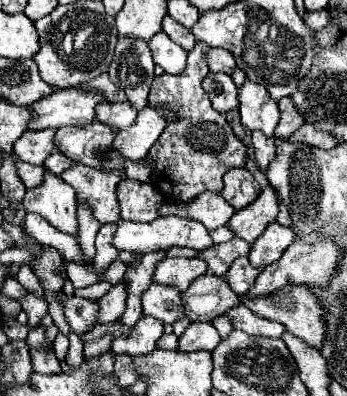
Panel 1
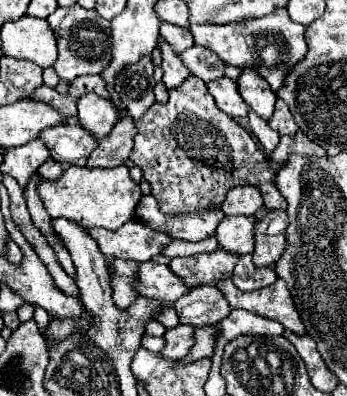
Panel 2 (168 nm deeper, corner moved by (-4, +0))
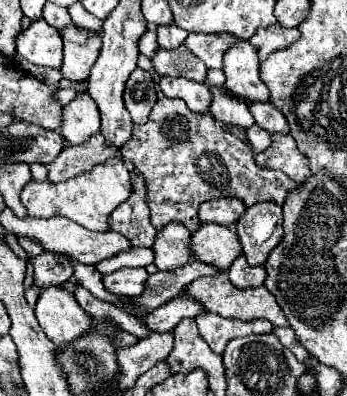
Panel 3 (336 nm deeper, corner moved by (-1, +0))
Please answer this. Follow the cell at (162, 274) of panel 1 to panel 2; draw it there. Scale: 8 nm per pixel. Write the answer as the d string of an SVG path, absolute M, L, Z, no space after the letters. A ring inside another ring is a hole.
M153 261L139 265L135 289L143 297L169 301L169 303L175 303L181 295L189 291L187 283L183 283L179 275L175 275L167 265L159 265Z

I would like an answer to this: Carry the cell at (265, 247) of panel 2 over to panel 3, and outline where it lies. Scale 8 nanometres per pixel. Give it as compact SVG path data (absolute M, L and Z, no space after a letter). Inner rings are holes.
M256 203L236 221L236 235L250 265L264 265L270 251L282 241L282 207Z

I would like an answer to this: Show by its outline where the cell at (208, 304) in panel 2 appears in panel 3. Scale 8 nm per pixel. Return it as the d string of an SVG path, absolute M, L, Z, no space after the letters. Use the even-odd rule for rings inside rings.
M180 295L178 299L172 299L164 303L162 307L148 313L148 317L142 319L142 323L154 331L154 333L168 333L172 331L184 317L198 317L206 313L200 303L190 299L188 295Z

